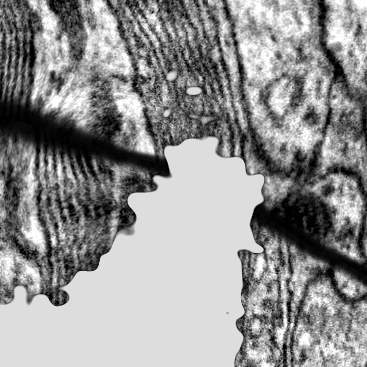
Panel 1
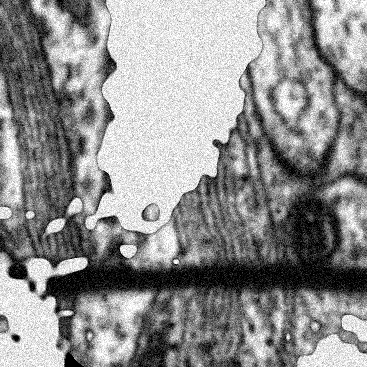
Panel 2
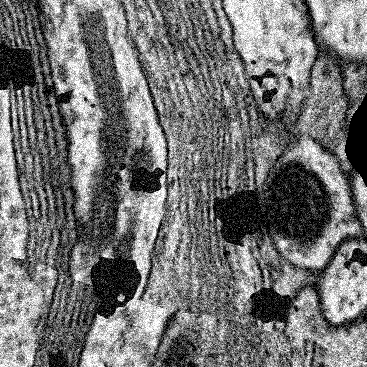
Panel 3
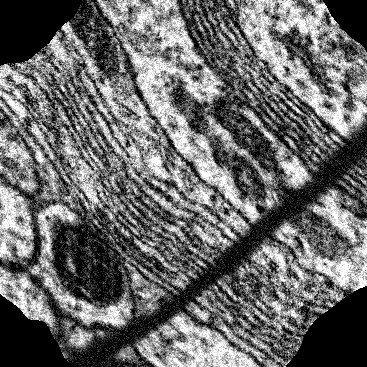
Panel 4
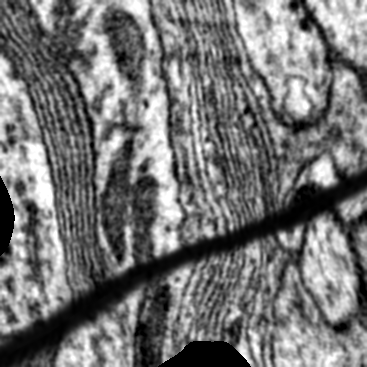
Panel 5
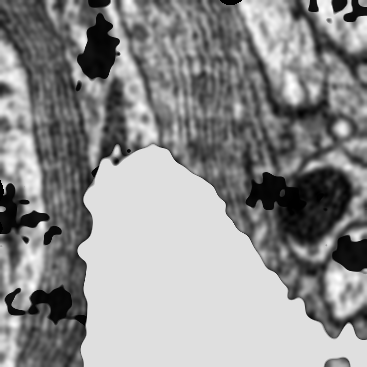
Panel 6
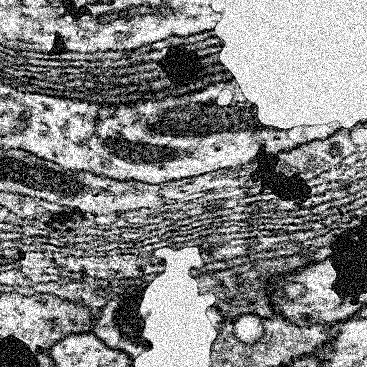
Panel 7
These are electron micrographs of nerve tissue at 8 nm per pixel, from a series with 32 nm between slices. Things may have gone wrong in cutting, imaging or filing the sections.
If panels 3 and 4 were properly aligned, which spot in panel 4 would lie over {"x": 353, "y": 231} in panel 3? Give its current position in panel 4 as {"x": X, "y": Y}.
{"x": 33, "y": 266}

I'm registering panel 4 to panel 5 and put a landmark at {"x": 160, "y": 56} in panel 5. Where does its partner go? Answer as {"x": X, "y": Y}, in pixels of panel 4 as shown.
{"x": 296, "y": 253}

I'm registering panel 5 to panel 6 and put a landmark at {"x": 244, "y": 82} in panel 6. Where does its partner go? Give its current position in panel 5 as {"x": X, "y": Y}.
{"x": 250, "y": 95}

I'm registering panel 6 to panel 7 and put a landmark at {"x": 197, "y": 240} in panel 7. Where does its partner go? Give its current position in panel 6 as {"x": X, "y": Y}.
{"x": 233, "y": 166}

